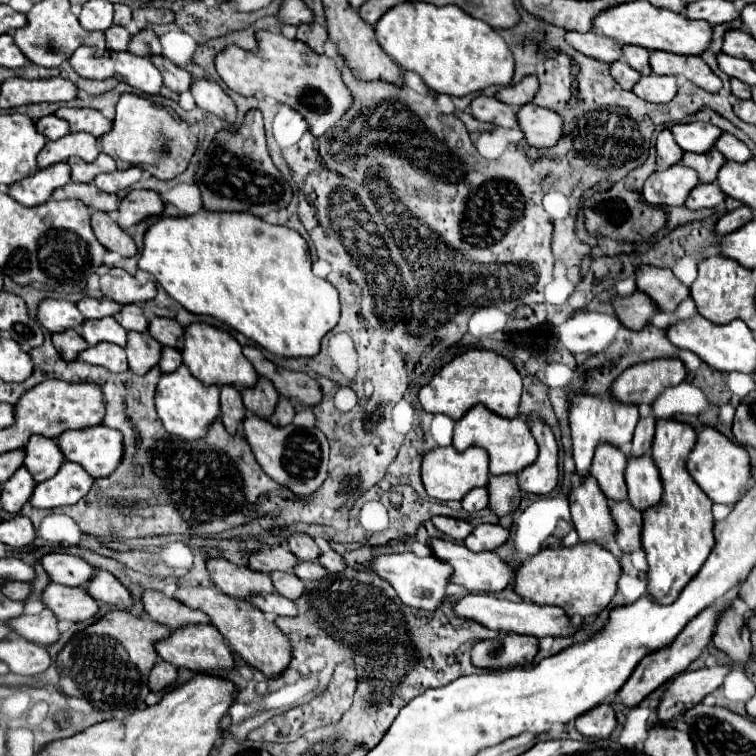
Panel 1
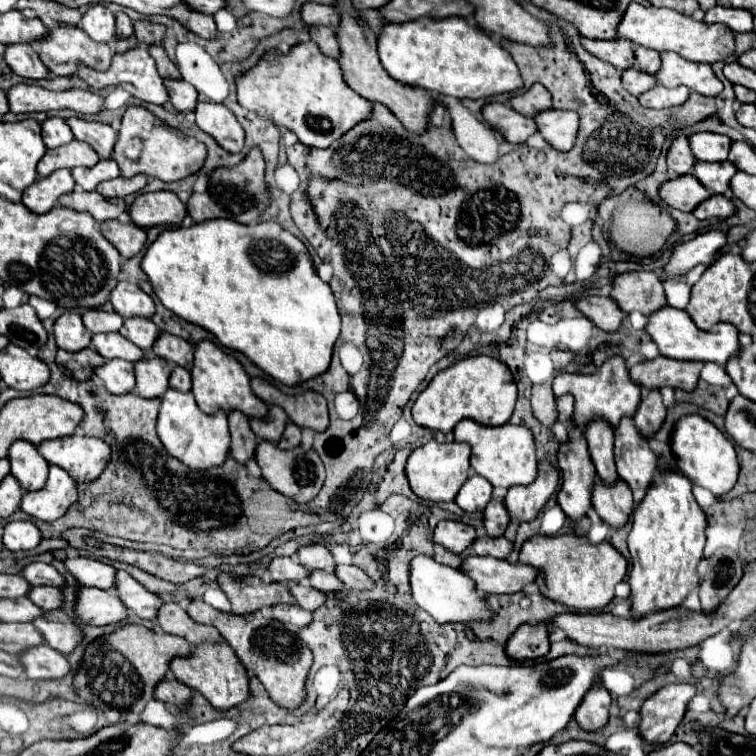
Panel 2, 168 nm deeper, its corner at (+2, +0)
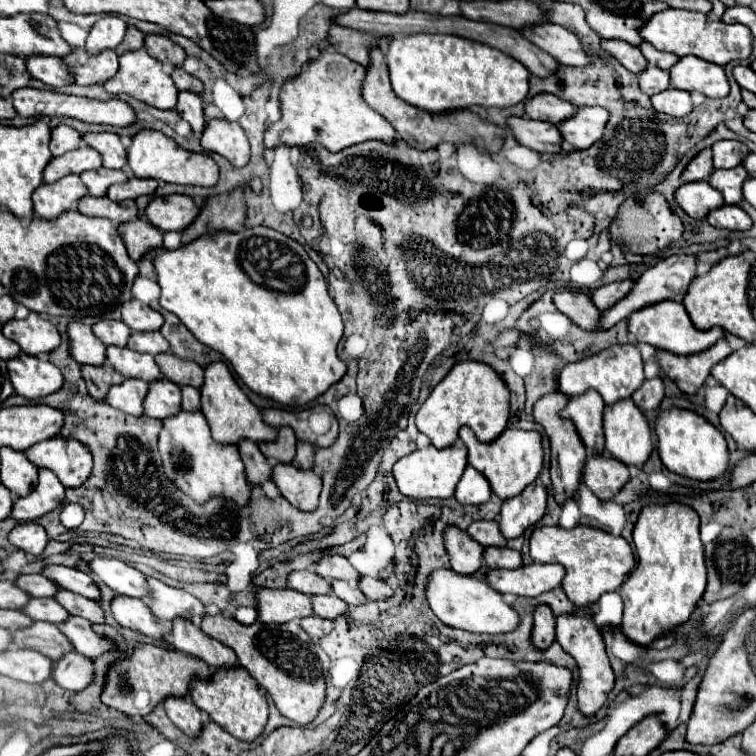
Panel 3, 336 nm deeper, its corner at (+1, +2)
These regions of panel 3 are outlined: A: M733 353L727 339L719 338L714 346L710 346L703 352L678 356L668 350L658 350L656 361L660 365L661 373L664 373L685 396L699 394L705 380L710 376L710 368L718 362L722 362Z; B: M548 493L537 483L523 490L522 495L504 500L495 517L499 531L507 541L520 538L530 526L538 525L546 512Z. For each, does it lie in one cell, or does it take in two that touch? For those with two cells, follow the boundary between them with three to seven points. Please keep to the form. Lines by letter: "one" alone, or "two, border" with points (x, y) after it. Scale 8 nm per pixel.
A: one
B: one

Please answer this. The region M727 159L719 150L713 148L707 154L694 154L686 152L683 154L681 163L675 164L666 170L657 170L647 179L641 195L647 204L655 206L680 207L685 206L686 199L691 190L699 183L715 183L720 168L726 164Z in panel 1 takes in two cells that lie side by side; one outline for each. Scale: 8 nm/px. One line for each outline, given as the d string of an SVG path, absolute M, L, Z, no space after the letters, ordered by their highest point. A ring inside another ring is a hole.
M713 148L707 154L683 154L681 164L688 166L698 173L700 183L715 183L720 168L726 164L727 159L719 150Z
M684 164L657 170L647 179L641 195L647 204L655 206L685 206L691 190L700 183L698 173Z

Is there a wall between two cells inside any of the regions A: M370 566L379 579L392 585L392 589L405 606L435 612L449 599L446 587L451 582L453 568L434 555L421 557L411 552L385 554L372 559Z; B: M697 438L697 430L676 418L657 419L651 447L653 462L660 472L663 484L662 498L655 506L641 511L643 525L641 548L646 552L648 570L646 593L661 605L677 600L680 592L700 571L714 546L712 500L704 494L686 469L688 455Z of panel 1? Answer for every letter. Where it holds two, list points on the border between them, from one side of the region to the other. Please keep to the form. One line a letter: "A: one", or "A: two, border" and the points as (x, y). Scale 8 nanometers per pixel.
A: one
B: one

